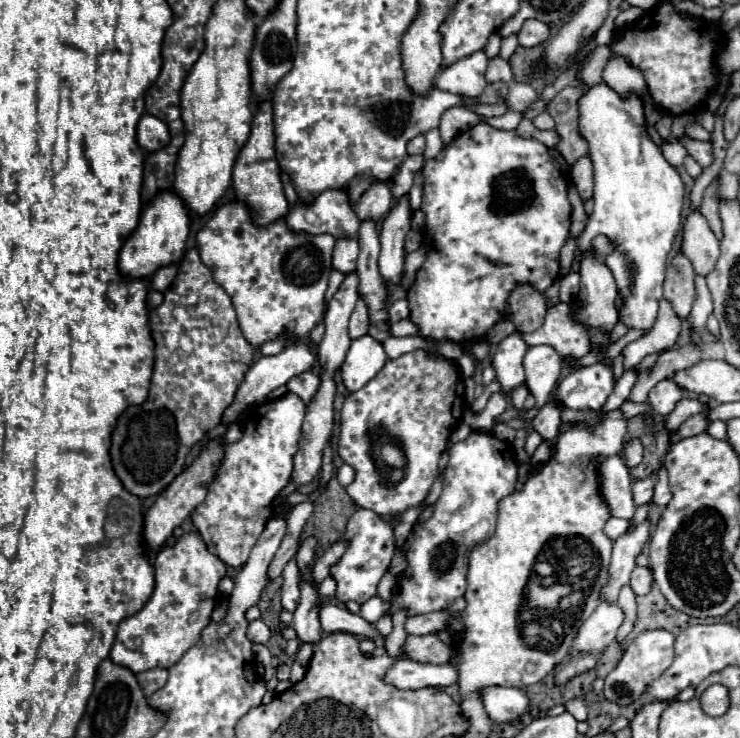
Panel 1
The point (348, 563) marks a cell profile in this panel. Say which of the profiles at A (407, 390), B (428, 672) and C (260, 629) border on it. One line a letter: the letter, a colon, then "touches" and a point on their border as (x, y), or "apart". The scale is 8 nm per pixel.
A: touches (373, 511)
B: apart
C: apart

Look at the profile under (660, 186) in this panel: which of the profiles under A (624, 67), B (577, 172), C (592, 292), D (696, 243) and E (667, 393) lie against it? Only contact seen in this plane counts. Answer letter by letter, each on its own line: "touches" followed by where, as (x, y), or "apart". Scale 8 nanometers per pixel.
A: touches (619, 92)
B: touches (593, 174)
C: touches (612, 275)
D: touches (681, 224)
E: apart

